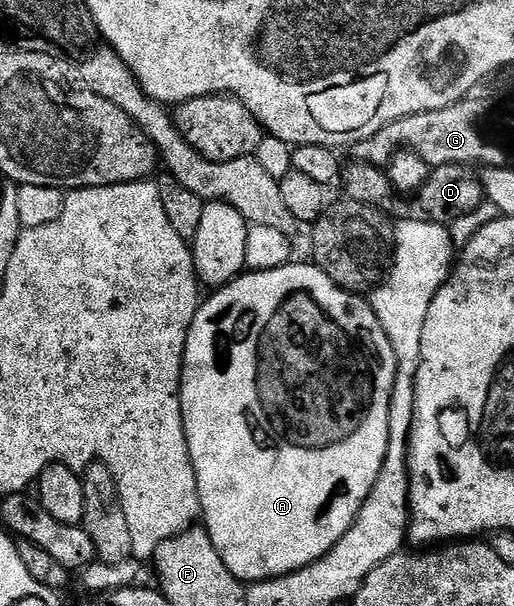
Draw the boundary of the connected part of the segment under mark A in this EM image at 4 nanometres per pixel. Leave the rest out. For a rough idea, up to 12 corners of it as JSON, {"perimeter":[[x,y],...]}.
{"perimeter":[[315,263],[215,290],[180,406],[241,583],[322,559],[394,347]]}

